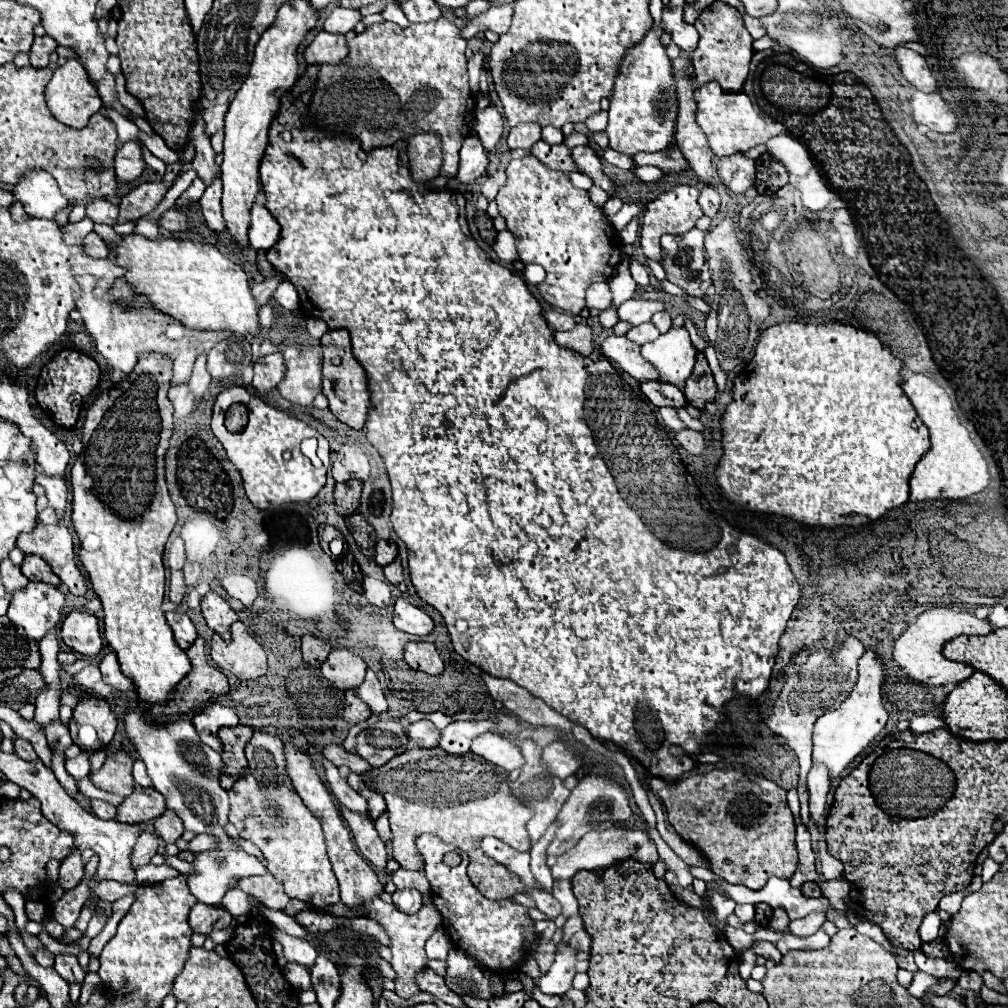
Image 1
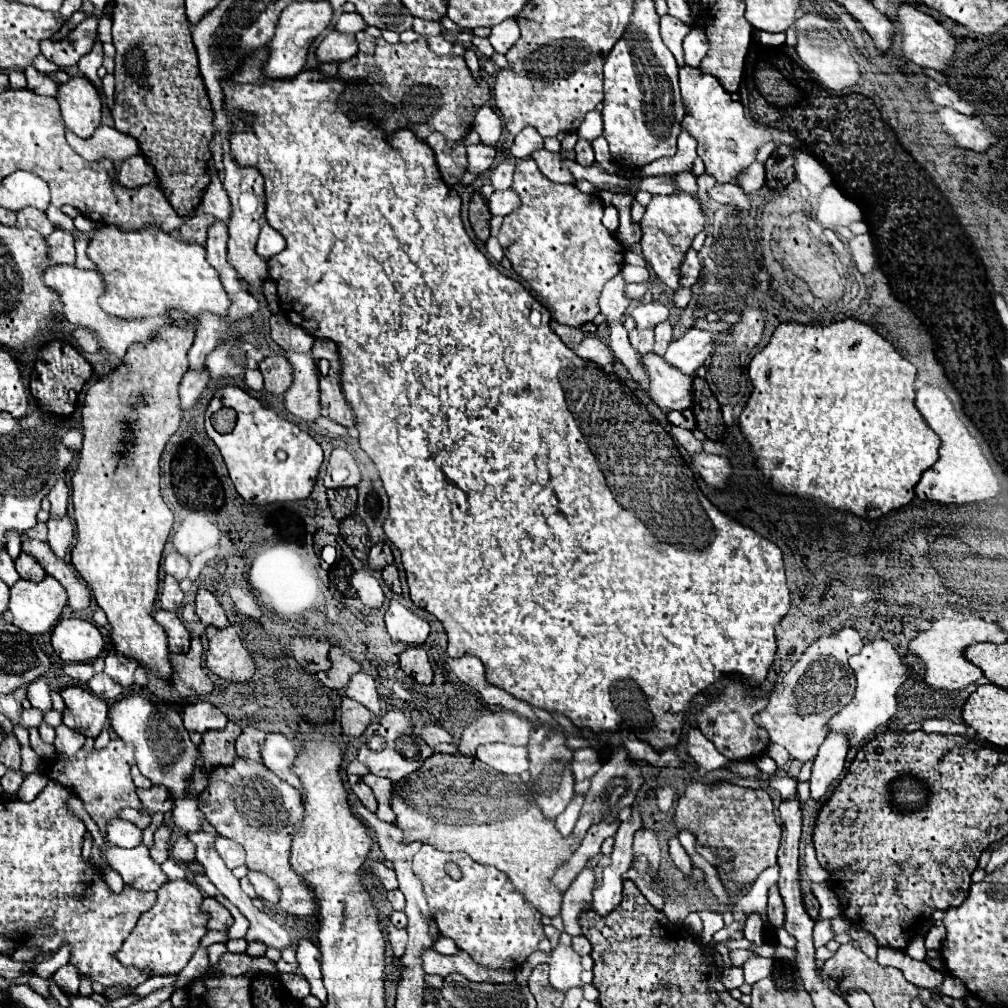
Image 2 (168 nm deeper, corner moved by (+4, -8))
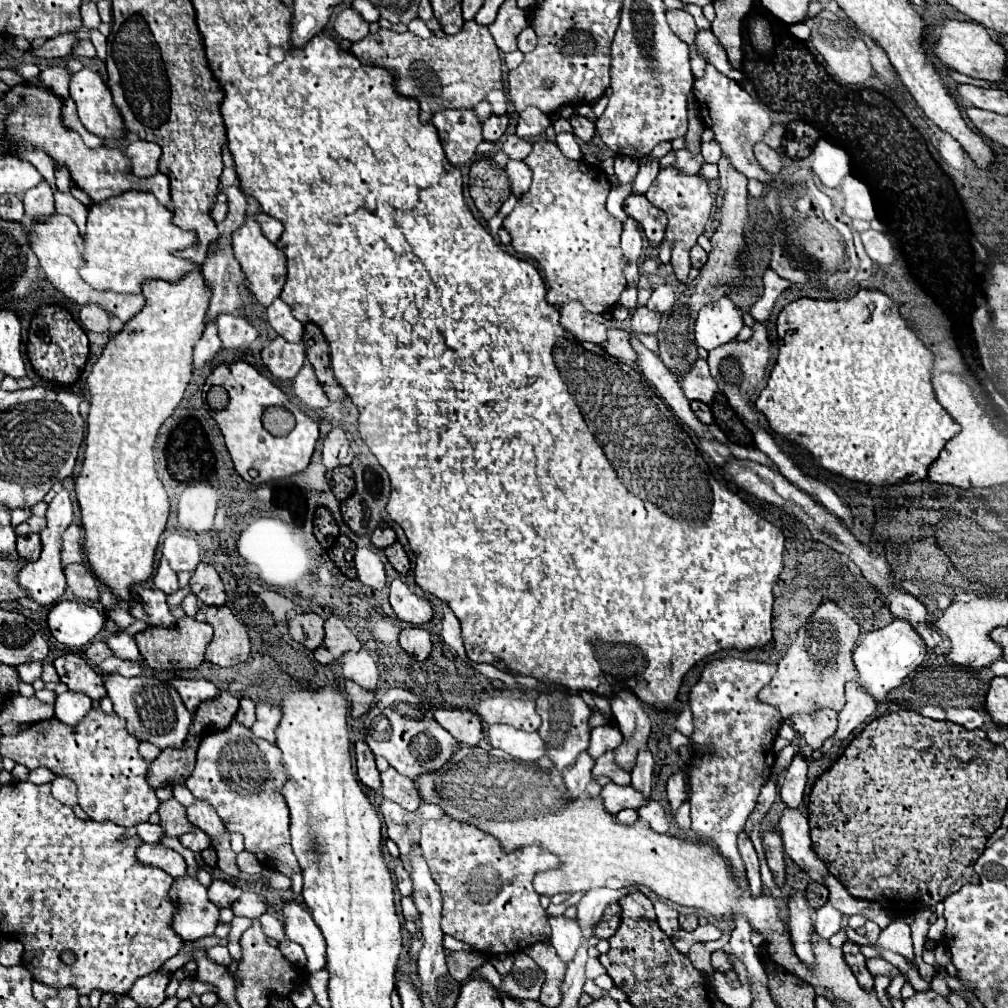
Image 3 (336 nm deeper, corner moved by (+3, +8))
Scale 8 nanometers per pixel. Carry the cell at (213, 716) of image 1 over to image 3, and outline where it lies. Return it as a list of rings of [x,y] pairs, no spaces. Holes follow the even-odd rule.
[[[170,680],[170,684],[176,688],[184,706],[190,712],[196,712],[198,704],[202,704],[206,700],[212,700],[220,694],[220,688],[216,688],[208,680]]]

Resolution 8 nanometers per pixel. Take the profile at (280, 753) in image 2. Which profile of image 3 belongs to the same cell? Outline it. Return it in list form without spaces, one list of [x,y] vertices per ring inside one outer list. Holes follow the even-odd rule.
[[[258,704],[256,706],[256,722],[252,726],[252,732],[264,740],[268,740],[270,744],[276,742],[276,728],[280,724],[280,708],[278,706],[270,706],[270,704]]]

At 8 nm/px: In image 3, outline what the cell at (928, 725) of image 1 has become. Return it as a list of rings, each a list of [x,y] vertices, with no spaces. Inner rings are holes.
[[[946,708],[946,718],[956,724],[962,724],[968,730],[982,728],[982,722],[984,722],[980,712],[972,710],[972,708]]]

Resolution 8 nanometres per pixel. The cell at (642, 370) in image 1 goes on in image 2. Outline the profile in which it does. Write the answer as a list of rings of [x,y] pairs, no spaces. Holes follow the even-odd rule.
[[[657,354],[643,356],[643,368],[651,378],[649,396],[657,402],[657,406],[665,412],[671,410],[687,410],[693,404],[691,390],[693,390],[693,376],[683,374],[681,370],[667,364]]]

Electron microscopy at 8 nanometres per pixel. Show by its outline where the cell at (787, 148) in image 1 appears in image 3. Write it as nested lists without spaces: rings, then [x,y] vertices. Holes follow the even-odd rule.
[[[818,140],[810,156],[810,168],[824,186],[836,188],[842,178],[850,174],[850,158],[842,148],[832,146],[826,140]]]

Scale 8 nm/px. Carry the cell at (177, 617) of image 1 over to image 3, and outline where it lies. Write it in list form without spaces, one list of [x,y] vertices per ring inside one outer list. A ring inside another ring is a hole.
[[[138,586],[136,594],[140,596],[140,602],[132,604],[130,614],[148,626],[164,626],[172,628],[176,626],[176,618],[170,612],[170,606],[166,602],[166,594],[156,588],[148,586]]]

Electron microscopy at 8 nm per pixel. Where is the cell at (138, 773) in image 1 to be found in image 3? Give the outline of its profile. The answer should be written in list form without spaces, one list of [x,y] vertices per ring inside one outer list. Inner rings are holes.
[[[142,742],[140,744],[140,748],[138,748],[138,752],[140,752],[140,756],[150,764],[152,760],[156,760],[156,756],[160,754],[160,750],[154,746],[154,744],[150,744],[150,742]]]

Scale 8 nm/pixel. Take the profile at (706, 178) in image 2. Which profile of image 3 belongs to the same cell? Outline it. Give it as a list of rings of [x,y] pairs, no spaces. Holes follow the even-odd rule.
[[[712,140],[712,142],[708,142],[708,144],[702,144],[702,156],[704,156],[704,160],[706,160],[706,162],[716,164],[716,162],[720,160],[720,156],[722,156],[720,146],[718,146],[714,140]]]

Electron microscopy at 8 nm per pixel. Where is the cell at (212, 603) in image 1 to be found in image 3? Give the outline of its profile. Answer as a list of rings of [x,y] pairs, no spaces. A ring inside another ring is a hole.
[[[200,562],[192,580],[190,580],[192,592],[208,606],[222,606],[226,604],[226,594],[224,594],[224,584],[218,576],[218,572],[210,566]]]

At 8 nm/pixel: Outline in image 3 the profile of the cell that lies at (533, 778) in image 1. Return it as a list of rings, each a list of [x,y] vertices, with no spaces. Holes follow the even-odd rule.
[[[550,686],[546,692],[542,692],[538,696],[538,700],[536,700],[536,712],[542,718],[542,726],[540,726],[538,734],[540,734],[540,738],[546,744],[546,756],[554,762],[554,770],[562,776],[564,768],[574,766],[578,754],[588,748],[588,740],[590,740],[588,718],[592,714],[592,710],[582,700],[580,694],[572,694],[572,692],[564,690],[564,688]]]

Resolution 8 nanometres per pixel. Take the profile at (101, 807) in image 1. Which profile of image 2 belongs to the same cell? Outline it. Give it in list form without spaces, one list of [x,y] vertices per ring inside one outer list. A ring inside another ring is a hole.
[[[115,818],[111,824],[107,824],[107,836],[109,842],[115,842],[121,848],[135,848],[143,844],[143,830],[137,828],[135,824]]]

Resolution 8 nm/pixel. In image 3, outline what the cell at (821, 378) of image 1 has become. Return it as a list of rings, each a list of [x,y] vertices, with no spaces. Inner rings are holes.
[[[860,290],[854,298],[850,300],[810,300],[810,298],[800,298],[788,306],[782,308],[778,322],[778,360],[774,364],[774,370],[770,372],[768,384],[762,390],[762,394],[756,400],[756,410],[762,412],[770,424],[770,430],[774,434],[784,436],[788,440],[796,440],[796,444],[812,454],[816,464],[832,474],[844,476],[852,482],[864,482],[872,486],[892,486],[900,482],[918,482],[926,478],[928,466],[938,458],[940,450],[944,444],[960,432],[960,426],[948,416],[948,412],[938,404],[932,384],[930,384],[930,368],[932,368],[932,352],[916,338],[916,334],[906,326],[906,322],[900,318],[898,308],[894,302],[878,292],[878,290]]]

